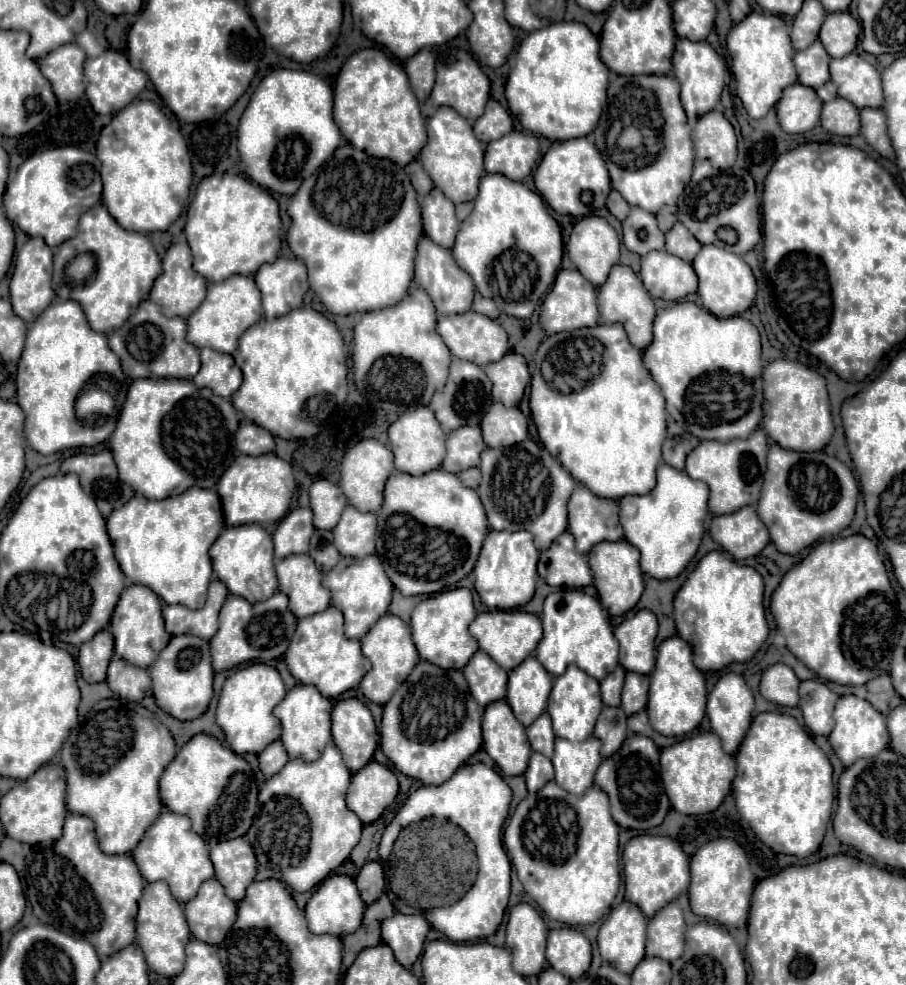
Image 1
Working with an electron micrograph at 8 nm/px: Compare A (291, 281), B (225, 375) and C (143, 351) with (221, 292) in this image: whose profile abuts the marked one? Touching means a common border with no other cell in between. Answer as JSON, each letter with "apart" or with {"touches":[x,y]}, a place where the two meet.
{"A":{"touches":[260,295]},"B":{"touches":[216,350]},"C":{"touches":[187,339]}}

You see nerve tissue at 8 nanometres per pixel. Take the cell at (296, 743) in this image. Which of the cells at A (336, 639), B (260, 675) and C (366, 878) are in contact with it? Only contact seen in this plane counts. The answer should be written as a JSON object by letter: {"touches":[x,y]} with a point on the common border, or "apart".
{"A":{"touches":[317,690]},"B":{"touches":[277,717]},"C":"apart"}

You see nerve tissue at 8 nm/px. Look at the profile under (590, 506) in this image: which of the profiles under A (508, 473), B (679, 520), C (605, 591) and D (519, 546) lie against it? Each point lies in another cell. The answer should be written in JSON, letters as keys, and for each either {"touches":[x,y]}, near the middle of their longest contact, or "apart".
{"A":{"touches":[566,507]},"B":{"touches":[618,514]},"C":{"touches":[602,541]},"D":"apart"}

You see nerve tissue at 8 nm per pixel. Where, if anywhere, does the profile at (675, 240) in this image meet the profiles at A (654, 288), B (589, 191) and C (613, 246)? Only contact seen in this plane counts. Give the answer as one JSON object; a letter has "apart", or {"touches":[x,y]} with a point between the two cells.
{"A":{"touches":[677,256]},"B":"apart","C":"apart"}

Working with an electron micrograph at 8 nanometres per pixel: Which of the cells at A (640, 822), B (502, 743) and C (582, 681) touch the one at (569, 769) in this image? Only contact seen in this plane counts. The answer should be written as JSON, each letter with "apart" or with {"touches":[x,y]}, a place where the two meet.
{"A":{"touches":[596,771]},"B":"apart","C":{"touches":[571,740]}}

